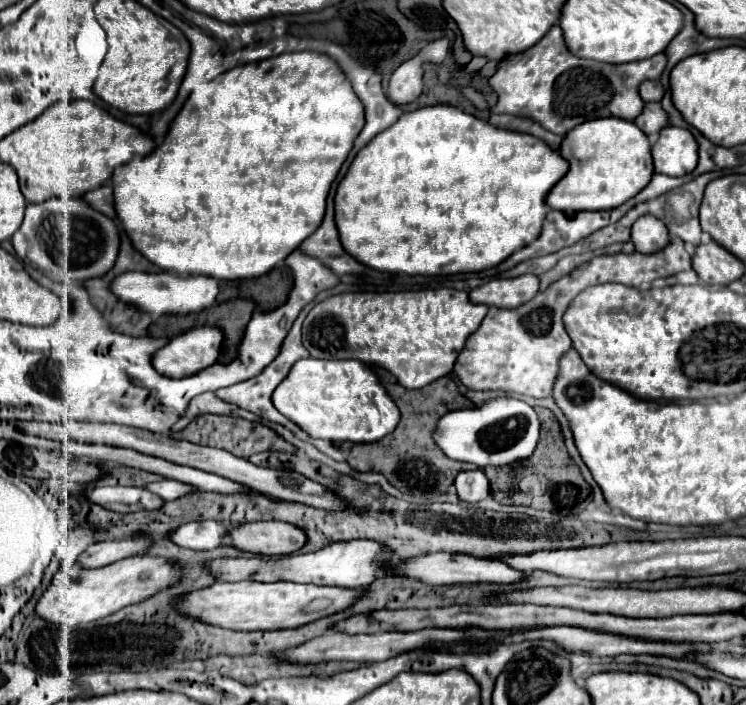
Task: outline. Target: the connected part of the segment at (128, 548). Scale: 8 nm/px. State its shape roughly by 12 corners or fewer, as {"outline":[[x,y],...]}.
{"outline":[[149,539],[101,541],[87,547],[79,565],[95,569],[141,555]]}

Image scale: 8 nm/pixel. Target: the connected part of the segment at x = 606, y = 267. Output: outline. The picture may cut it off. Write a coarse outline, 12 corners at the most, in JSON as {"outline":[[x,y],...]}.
{"outline":[[679,237],[599,255],[517,309],[489,307],[455,373],[467,389],[549,397],[587,287],[691,269]]}

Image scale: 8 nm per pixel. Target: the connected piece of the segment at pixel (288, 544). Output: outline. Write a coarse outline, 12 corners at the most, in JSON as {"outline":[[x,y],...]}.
{"outline":[[283,521],[233,525],[225,543],[255,555],[287,555],[305,533]]}

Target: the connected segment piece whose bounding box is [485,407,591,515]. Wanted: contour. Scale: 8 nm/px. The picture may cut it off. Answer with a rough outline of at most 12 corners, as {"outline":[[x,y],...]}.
{"outline":[[537,407],[541,437],[527,471],[509,479],[485,467],[491,495],[575,515],[591,489],[569,457],[561,427]]}

